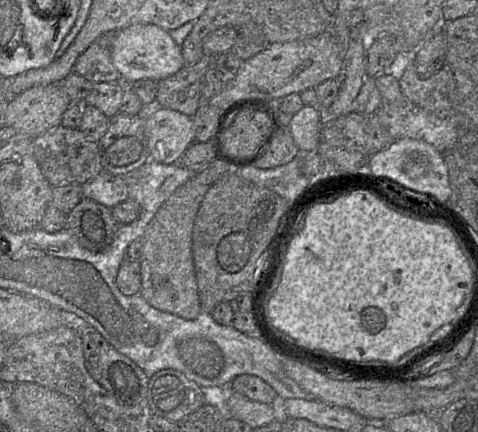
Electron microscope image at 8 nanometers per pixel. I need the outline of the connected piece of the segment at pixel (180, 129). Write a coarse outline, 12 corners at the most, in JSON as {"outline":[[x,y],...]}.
{"outline":[[145,106],[149,160],[179,163],[195,142],[192,117]]}

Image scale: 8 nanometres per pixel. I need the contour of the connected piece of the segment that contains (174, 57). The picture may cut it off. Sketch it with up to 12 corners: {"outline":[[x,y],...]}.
{"outline":[[153,24],[117,31],[123,83],[160,81],[185,66],[181,46]]}

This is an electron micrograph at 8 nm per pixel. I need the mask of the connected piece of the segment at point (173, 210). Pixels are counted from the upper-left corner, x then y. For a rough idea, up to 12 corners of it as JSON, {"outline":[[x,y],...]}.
{"outline":[[214,160],[162,204],[142,237],[140,295],[201,313],[192,230]]}

